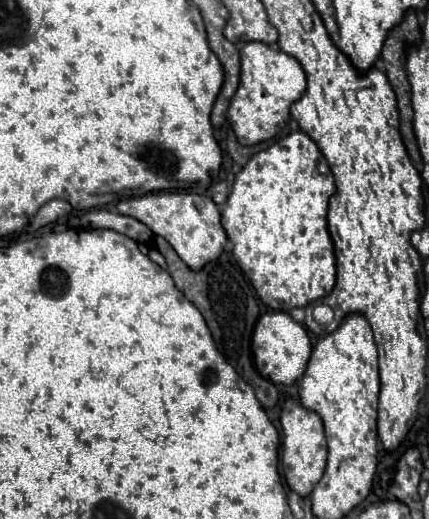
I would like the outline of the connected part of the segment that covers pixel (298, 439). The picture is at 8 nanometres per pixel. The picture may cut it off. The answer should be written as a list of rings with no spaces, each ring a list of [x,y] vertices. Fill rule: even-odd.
[[[287,399],[281,411],[281,427],[283,427],[283,473],[291,491],[301,497],[307,497],[313,487],[319,483],[325,465],[327,465],[327,441],[323,433],[323,423],[317,413],[305,409],[299,401]]]

